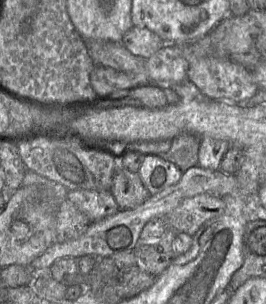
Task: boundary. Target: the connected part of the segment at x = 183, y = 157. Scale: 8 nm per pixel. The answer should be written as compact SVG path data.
M183 133L171 140L171 147L166 153L158 156L175 164L182 172L198 165L198 153L200 148L200 137Z

